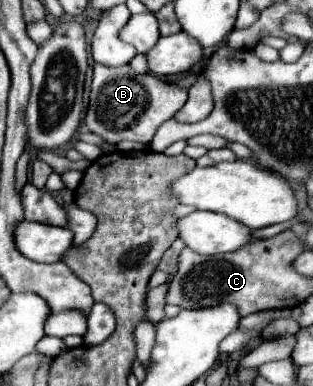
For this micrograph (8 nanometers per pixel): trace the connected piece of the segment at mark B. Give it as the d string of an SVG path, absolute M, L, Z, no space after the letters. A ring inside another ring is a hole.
M95 63L93 71L95 73L91 83L91 97L85 115L85 125L91 133L101 135L109 143L119 143L119 141L151 143L157 127L163 121L171 119L187 101L187 89L177 87L175 83L161 81L151 73L135 75L135 71L129 65L107 67Z

